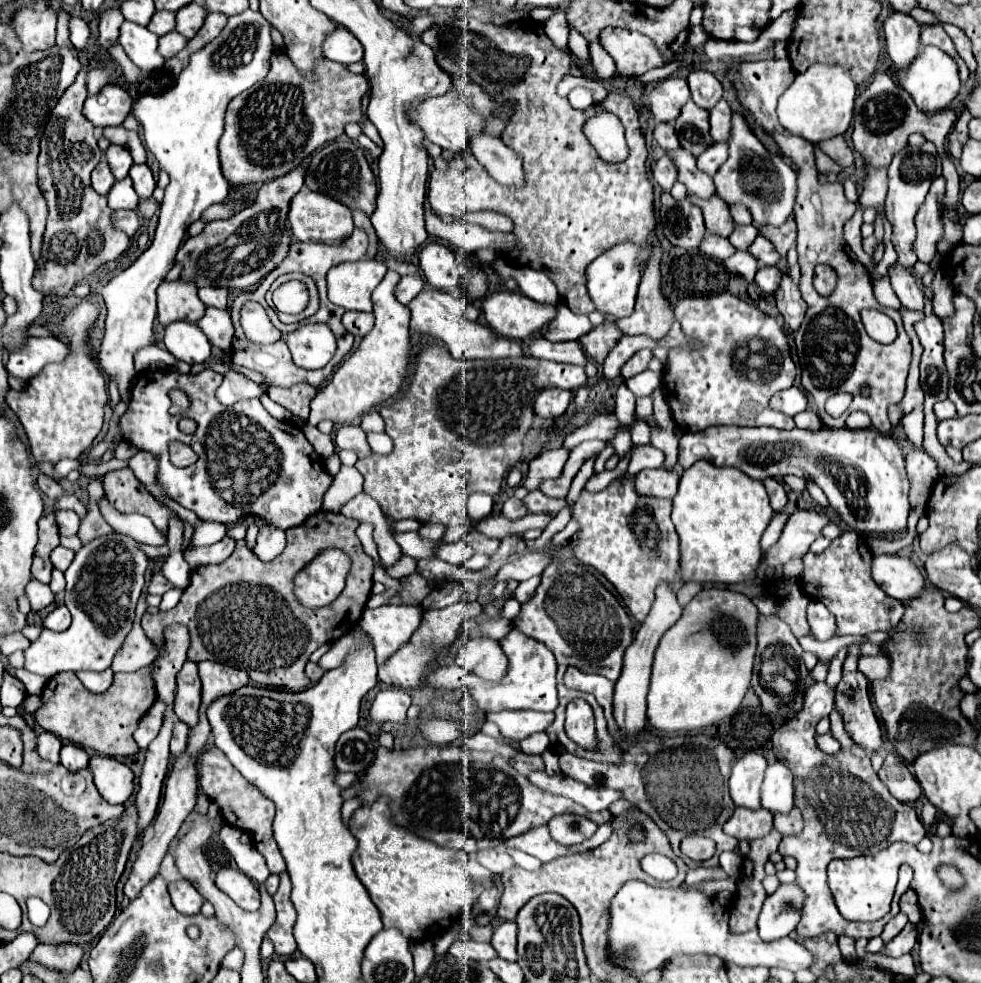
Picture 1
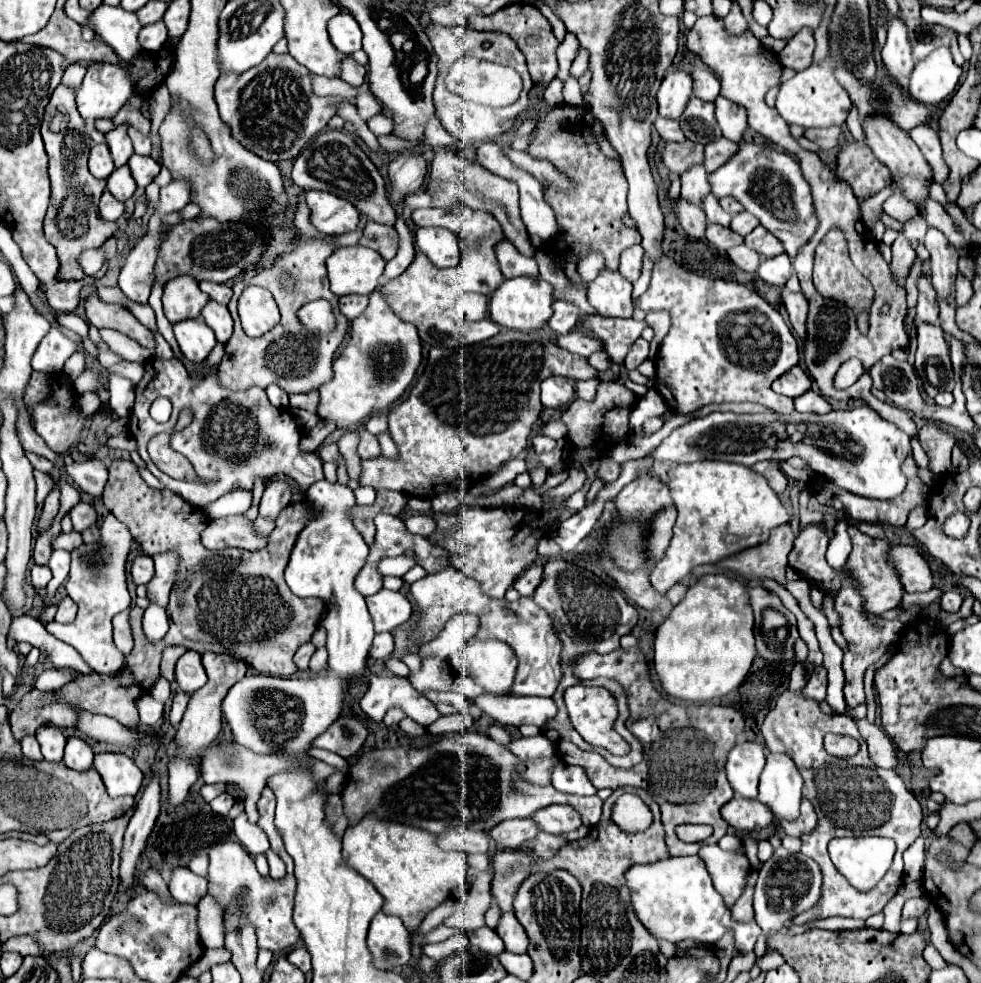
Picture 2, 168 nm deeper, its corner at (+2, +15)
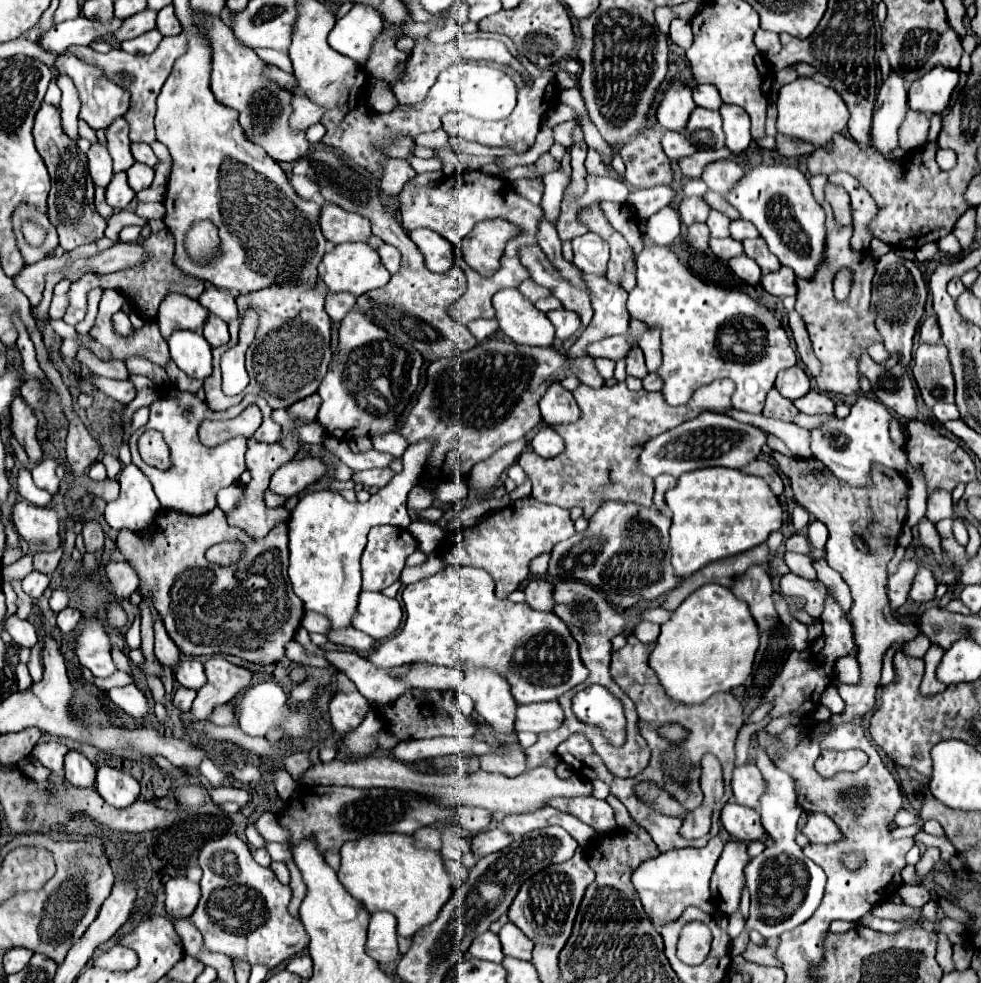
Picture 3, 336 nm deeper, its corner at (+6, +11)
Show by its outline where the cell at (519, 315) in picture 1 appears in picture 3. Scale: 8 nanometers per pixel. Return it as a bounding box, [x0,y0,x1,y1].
[492,288,554,346]

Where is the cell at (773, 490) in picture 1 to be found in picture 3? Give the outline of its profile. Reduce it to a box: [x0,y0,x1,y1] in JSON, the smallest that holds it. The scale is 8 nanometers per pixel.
[742,458,784,496]

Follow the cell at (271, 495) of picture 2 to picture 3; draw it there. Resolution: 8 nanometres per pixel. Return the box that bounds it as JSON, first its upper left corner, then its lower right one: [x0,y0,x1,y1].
[270,456,328,496]

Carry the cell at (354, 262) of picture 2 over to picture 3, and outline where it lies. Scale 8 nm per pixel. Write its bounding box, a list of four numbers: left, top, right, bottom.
[320,242,390,296]

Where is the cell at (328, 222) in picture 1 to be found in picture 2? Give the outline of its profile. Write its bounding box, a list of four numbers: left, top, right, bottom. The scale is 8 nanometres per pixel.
[304,190,358,236]

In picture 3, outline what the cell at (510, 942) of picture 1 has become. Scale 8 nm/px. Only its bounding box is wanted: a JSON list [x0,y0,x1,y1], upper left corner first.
[498,922,534,962]

